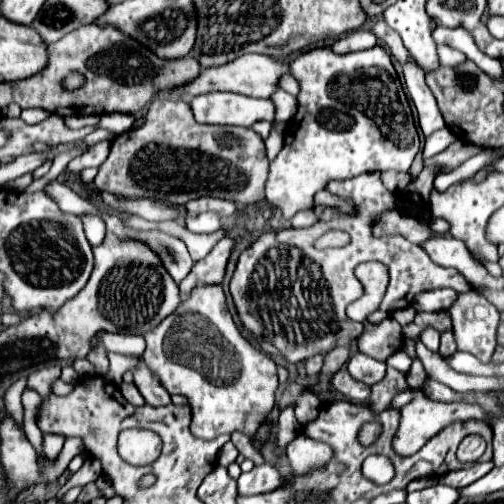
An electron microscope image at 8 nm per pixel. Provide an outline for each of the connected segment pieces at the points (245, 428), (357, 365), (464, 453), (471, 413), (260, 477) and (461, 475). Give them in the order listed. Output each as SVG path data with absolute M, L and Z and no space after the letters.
M198 286L192 290L192 294L180 302L176 312L172 312L168 318L164 318L154 330L144 334L146 340L146 352L142 354L148 368L160 378L162 386L170 394L182 394L188 398L188 404L192 408L192 424L190 430L196 438L210 440L220 434L230 434L234 430L244 432L246 436L252 436L264 416L274 406L274 392L278 388L278 374L274 360L254 348L236 328L228 308L226 308L226 296L220 286Z
M358 352L350 357L347 370L354 379L372 386L385 376L386 364Z
M466 436L458 446L458 460L460 462L476 462L486 448L486 442L480 436Z
M420 390L416 392L414 400L400 410L400 428L394 436L394 450L400 456L410 456L418 452L436 432L446 428L452 422L466 422L466 420L482 420L486 424L492 424L492 418L480 408L480 404L468 404L468 402L454 402L454 404L444 404L444 402L434 402L428 396L424 396Z
M264 460L260 466L254 466L250 472L242 472L238 482L238 494L260 494L272 488L278 488L282 480L276 466Z
M462 468L462 470L454 470L454 472L448 472L446 476L440 478L440 482L448 484L448 486L454 486L456 490L462 490L464 486L476 482L478 478L482 478L484 474L468 474L468 468Z

